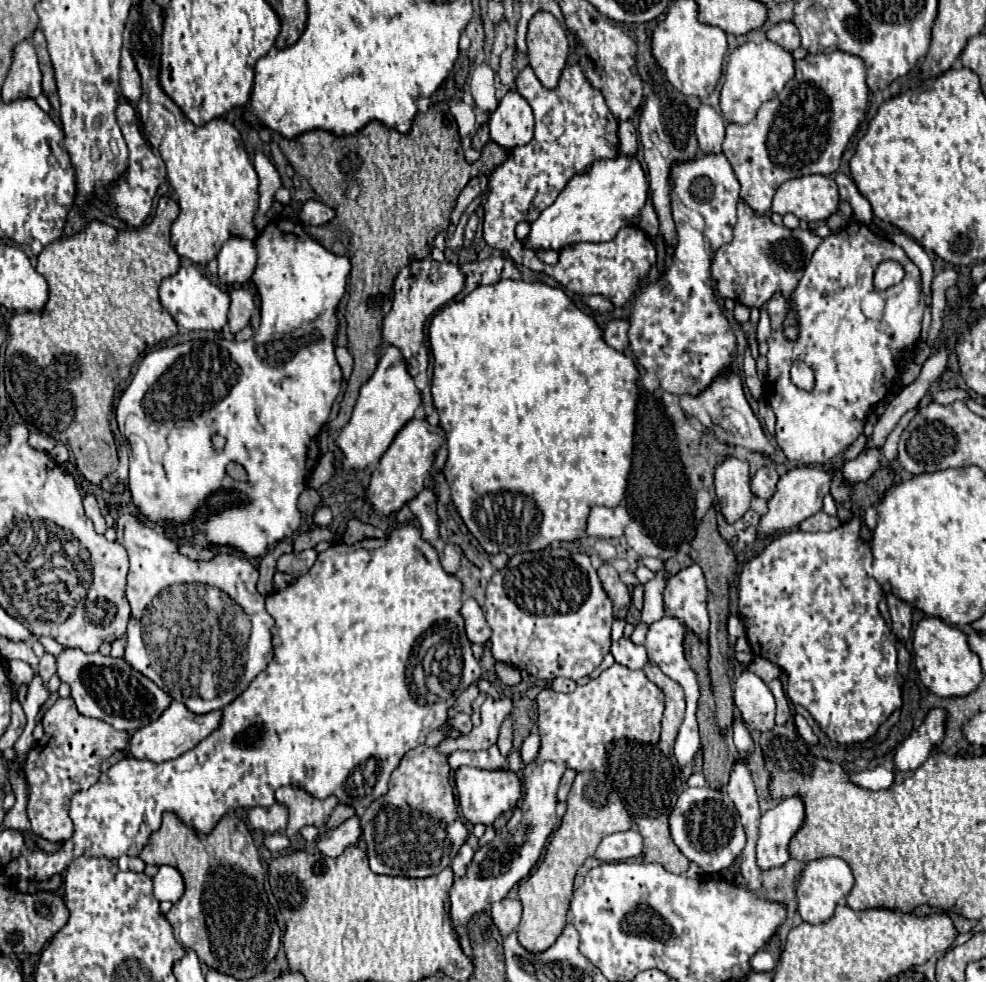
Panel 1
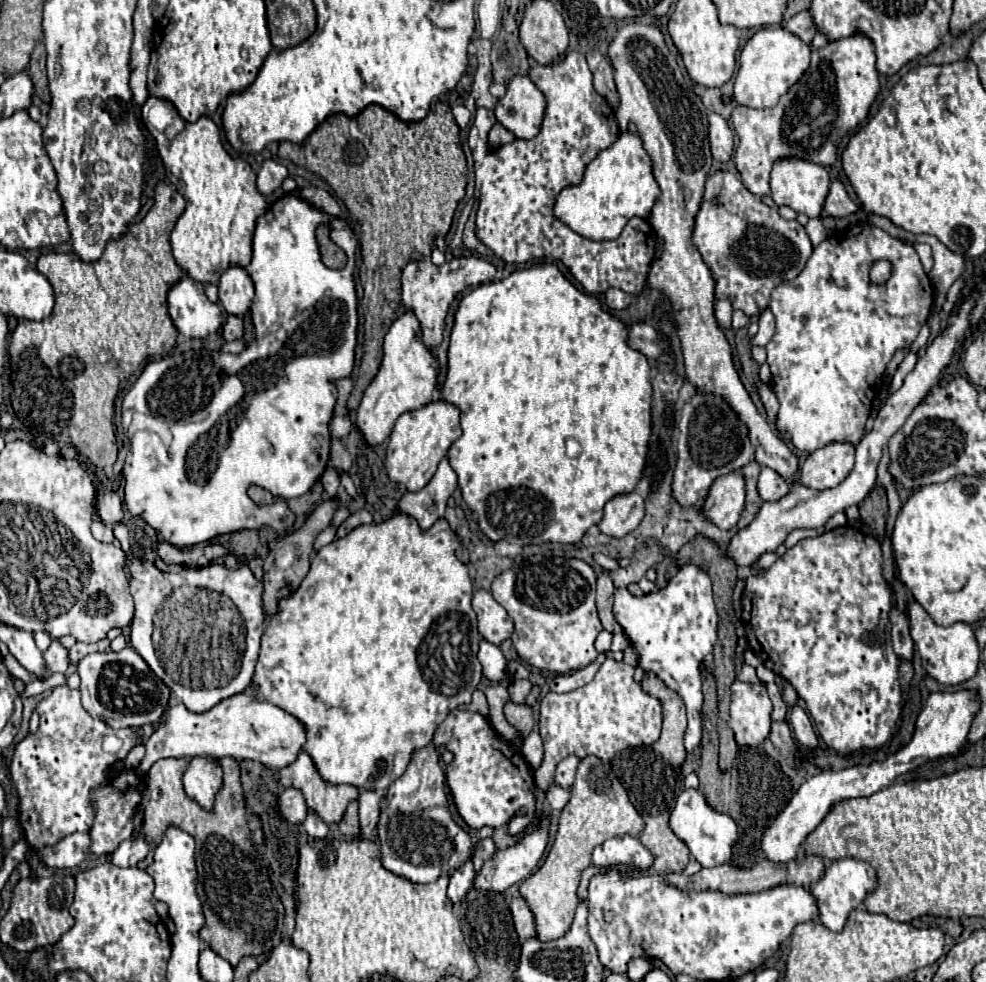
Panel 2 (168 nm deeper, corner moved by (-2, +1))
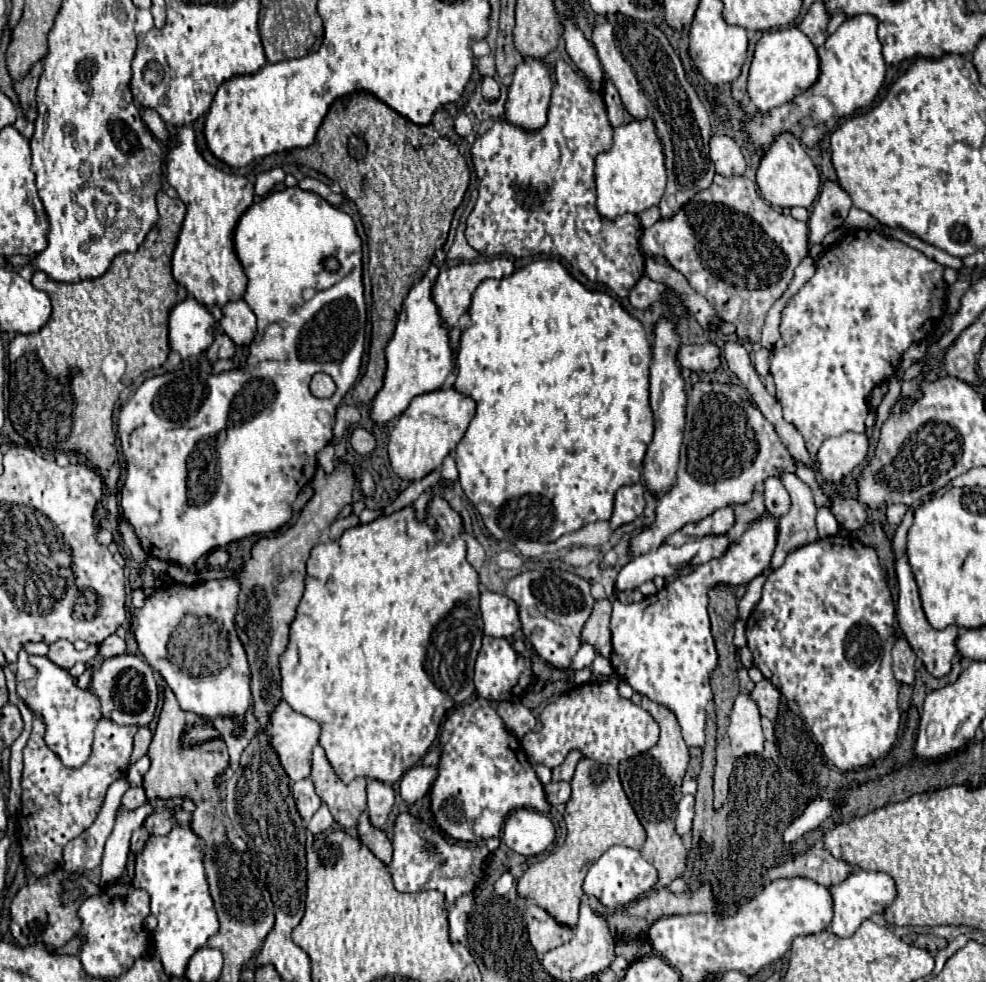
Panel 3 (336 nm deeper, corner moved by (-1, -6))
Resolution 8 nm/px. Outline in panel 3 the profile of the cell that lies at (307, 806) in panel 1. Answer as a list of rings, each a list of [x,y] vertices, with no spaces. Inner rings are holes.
[[[315,746],[311,780],[321,800],[329,806],[335,822],[339,822],[343,828],[351,828],[359,822],[361,812],[367,808],[365,796],[367,780],[363,776],[349,784],[341,782],[333,772],[333,766],[329,764],[325,750],[321,746]]]

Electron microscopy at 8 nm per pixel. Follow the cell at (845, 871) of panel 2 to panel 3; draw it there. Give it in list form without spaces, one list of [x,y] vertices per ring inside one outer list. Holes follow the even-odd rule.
[[[855,870],[845,882],[831,888],[831,896],[833,896],[833,910],[835,910],[831,930],[837,936],[847,938],[861,926],[863,920],[871,918],[873,914],[883,914],[885,908],[897,898],[897,890],[895,890],[895,882],[889,874]]]

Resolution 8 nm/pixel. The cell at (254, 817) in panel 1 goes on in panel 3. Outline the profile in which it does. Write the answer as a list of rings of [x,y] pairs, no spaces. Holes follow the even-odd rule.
[[[305,778],[305,780],[299,780],[293,784],[293,798],[295,798],[295,804],[297,804],[297,810],[301,814],[301,818],[307,822],[315,812],[317,808],[321,806],[321,798],[317,796],[317,790],[315,790],[315,784]]]

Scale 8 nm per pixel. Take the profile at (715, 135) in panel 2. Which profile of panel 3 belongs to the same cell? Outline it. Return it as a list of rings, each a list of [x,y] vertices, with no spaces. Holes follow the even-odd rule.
[[[715,134],[711,138],[711,160],[715,164],[715,172],[721,176],[743,176],[745,172],[745,158],[735,144],[733,138],[725,134]]]

